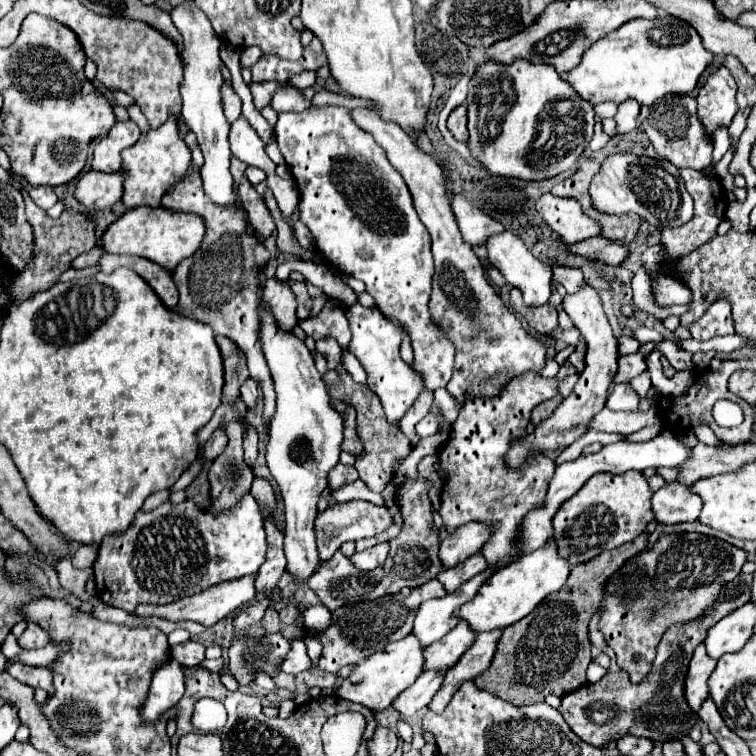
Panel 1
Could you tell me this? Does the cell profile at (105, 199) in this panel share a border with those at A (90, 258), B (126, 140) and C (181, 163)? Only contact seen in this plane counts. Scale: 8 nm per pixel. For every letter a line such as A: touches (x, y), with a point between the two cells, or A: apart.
A: apart
B: touches (103, 173)
C: touches (121, 184)

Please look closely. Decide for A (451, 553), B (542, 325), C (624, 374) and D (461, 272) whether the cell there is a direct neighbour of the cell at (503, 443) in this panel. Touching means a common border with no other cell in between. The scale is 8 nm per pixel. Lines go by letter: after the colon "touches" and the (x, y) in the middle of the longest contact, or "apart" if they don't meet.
A: touches (478, 522)
B: apart
C: apart
D: touches (502, 387)

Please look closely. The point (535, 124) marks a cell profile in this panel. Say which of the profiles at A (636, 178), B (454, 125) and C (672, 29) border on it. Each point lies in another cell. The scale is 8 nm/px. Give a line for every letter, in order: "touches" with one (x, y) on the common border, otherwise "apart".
A: apart
B: touches (467, 123)
C: touches (577, 92)

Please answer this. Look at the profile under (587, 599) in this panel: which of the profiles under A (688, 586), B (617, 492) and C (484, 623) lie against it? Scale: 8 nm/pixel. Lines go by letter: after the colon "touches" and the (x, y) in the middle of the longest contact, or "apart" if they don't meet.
A: touches (603, 596)
B: touches (608, 549)
C: touches (541, 600)

